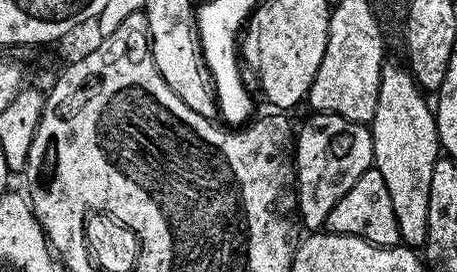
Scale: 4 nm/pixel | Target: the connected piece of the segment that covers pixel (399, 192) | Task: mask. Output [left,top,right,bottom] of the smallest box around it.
[371,61,439,249]

